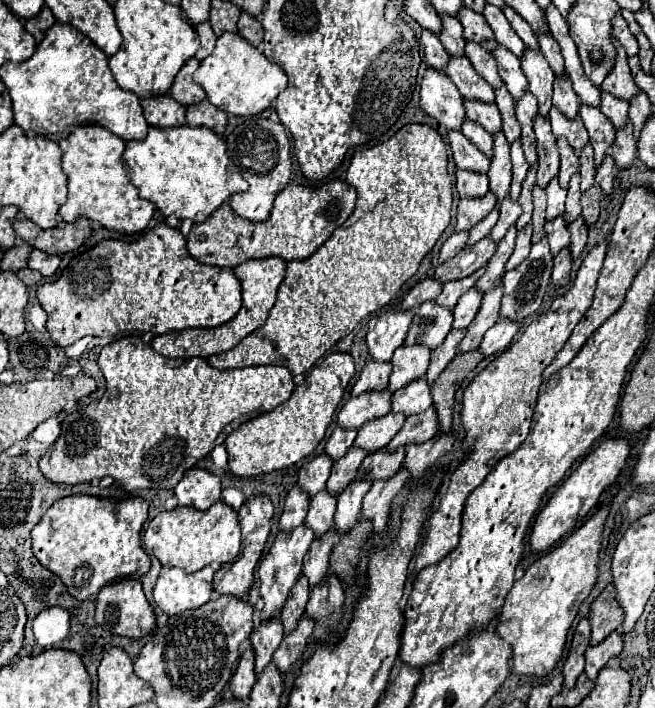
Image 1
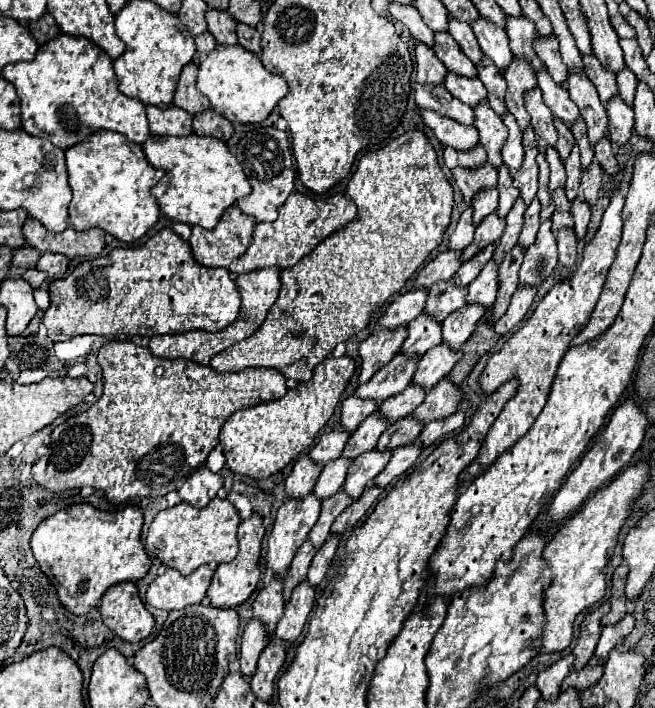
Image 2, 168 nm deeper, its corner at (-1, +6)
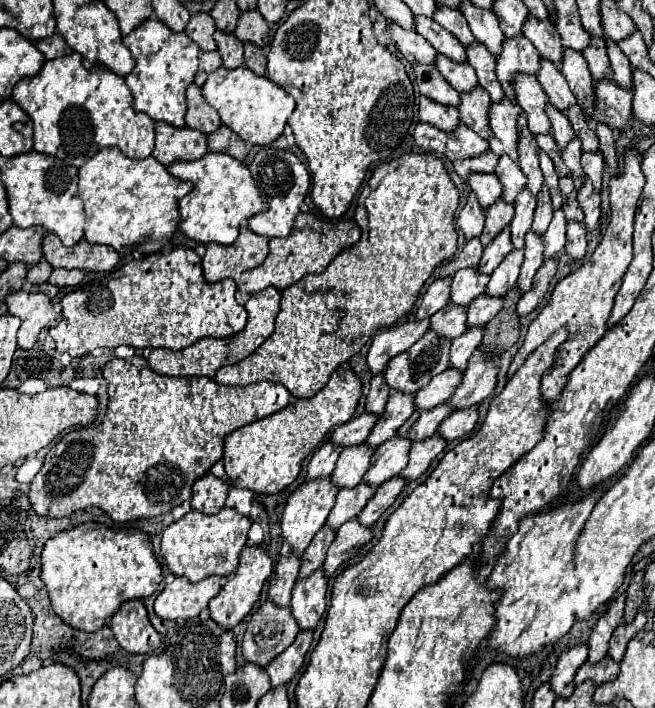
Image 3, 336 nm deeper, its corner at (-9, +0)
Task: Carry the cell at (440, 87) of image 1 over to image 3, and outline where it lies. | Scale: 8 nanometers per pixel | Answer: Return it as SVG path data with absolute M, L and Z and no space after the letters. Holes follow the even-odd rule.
M387 21L387 31L391 33L391 39L395 43L395 47L401 51L401 55L405 59L409 59L411 63L435 63L435 55L437 51L431 47L431 43L427 43L425 37L421 37L417 31L409 31L399 27L395 21Z

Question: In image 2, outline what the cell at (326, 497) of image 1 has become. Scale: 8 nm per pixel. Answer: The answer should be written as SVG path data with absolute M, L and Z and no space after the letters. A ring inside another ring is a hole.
M339 457L339 459L333 461L333 463L329 463L329 465L321 471L321 475L319 475L319 479L317 479L317 485L315 485L315 489L313 489L315 497L319 497L321 501L325 501L327 497L335 495L335 493L341 489L343 481L345 481L349 463L351 463L351 459L343 459L343 457Z

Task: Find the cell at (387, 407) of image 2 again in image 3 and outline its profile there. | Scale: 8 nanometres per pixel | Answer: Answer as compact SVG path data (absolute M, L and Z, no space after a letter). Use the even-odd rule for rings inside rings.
M453 367L437 375L427 387L415 393L417 409L433 409L435 405L445 403L455 393L455 387L459 385L461 377L463 377L463 371L455 371Z

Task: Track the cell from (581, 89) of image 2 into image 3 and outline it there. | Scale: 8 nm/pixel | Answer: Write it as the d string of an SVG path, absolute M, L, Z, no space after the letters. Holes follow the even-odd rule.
M565 49L563 51L563 63L561 63L561 73L569 83L569 89L577 97L577 103L583 111L591 113L595 105L595 93L591 89L593 77L589 73L589 67L579 51Z

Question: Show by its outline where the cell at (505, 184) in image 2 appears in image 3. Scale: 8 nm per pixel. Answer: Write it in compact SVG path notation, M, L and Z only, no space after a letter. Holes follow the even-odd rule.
M501 155L501 157L499 157L499 163L497 163L497 167L495 167L495 175L497 175L497 179L499 179L501 185L503 185L503 199L505 199L507 203L513 203L515 197L517 197L517 193L519 193L519 191L525 187L525 183L527 183L527 179L525 179L523 171L519 169L517 161L513 161L509 155Z

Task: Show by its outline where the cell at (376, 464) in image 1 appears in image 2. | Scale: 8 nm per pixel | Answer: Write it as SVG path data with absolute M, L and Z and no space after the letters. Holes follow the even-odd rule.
M411 415L401 421L395 421L381 433L377 449L379 451L395 451L397 447L413 443L419 437L421 429L423 429L423 425L419 421L415 421Z

